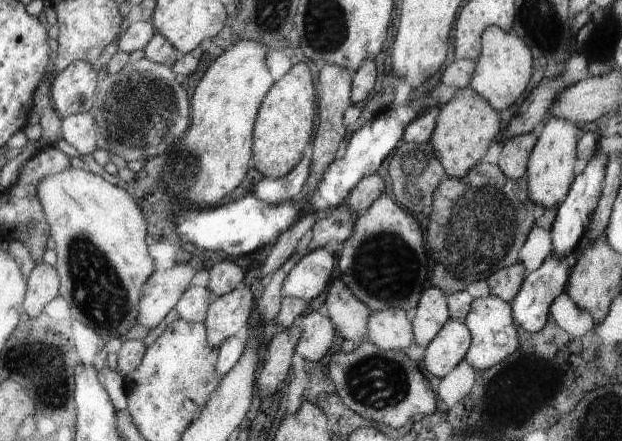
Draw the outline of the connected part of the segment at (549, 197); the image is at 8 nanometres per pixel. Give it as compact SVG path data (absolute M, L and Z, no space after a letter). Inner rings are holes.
M560 118L546 120L538 128L536 146L532 150L532 156L528 158L528 176L526 176L526 182L528 182L530 202L542 206L544 210L556 208L558 204L562 204L564 198L566 198L568 186L572 186L572 182L576 180L574 178L574 170L572 170L574 152L576 152L578 160L588 162L596 154L598 142L600 142L598 134L592 134L592 132L580 134L580 128L570 124L570 122L566 122L566 120L560 120ZM574 142L576 142L576 150L574 150Z

